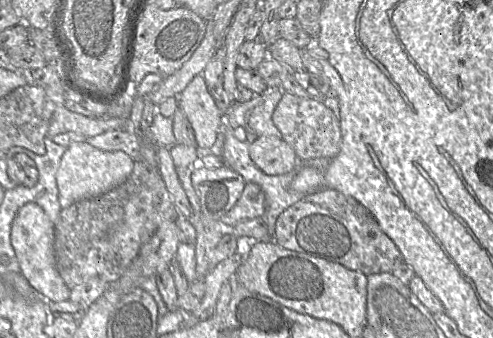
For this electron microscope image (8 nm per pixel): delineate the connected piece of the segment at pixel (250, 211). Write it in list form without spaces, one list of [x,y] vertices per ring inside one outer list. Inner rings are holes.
[[[248,182],[234,207],[220,221],[225,227],[233,227],[240,222],[264,216],[265,210],[264,191],[258,184]]]

